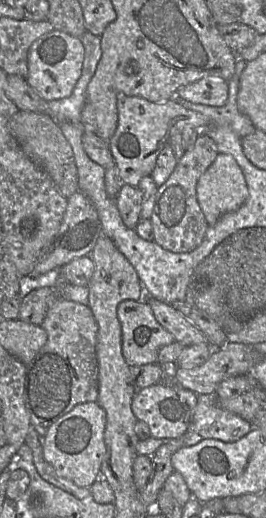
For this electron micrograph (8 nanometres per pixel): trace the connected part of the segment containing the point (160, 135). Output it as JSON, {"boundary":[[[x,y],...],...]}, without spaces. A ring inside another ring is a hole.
{"boundary":[[[119,96],[117,111],[117,128],[108,141],[108,147],[118,169],[121,183],[133,187],[138,187],[144,176],[151,175],[158,155],[169,144],[171,134],[181,133],[185,127],[192,127],[196,131],[208,128],[205,116],[187,109],[176,98],[165,102],[150,102],[137,96]]]}

